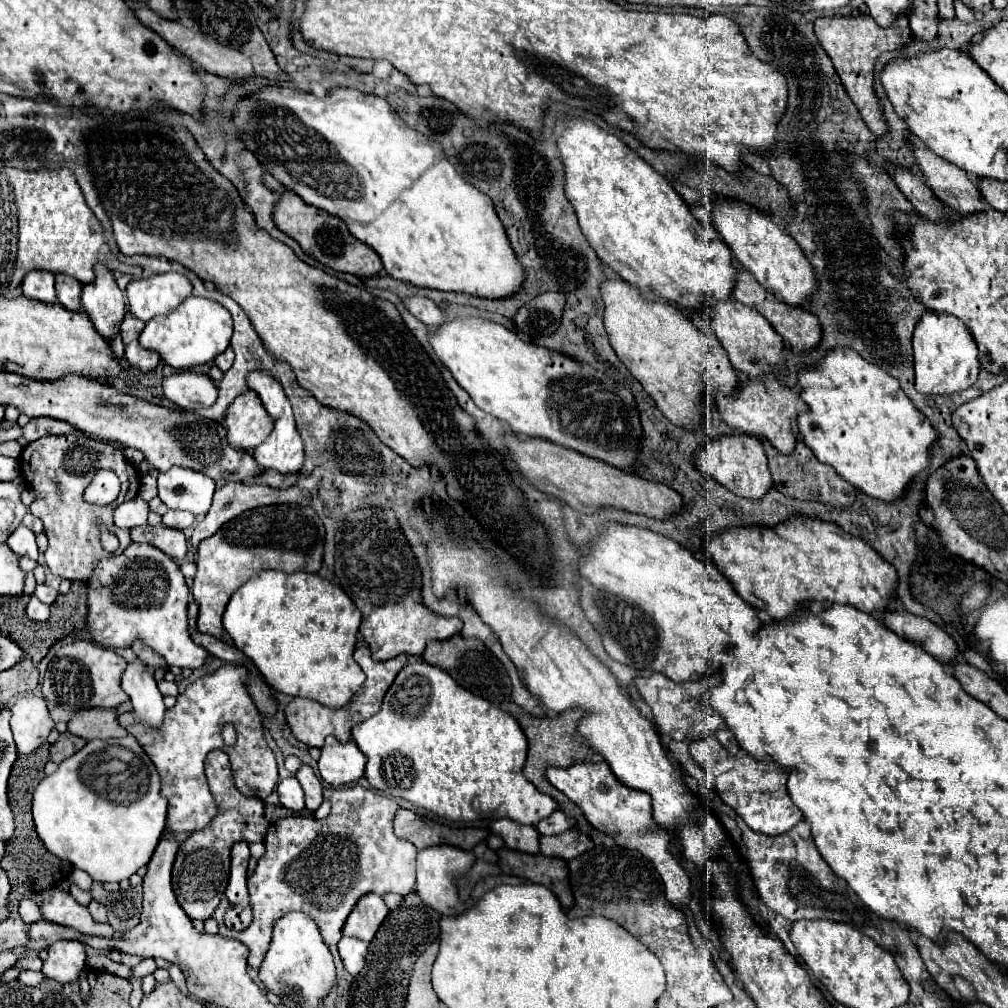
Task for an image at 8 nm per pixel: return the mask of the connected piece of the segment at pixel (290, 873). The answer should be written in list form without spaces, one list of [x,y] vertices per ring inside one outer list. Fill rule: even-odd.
[[[360,785],[348,787],[348,789],[324,789],[326,799],[332,801],[332,811],[324,819],[314,819],[314,817],[286,817],[270,825],[264,845],[266,853],[258,859],[258,865],[254,869],[254,875],[248,877],[248,891],[250,891],[250,905],[254,911],[254,921],[248,929],[244,931],[230,931],[224,927],[224,911],[228,907],[226,897],[220,899],[220,905],[214,911],[214,919],[220,925],[220,935],[222,937],[232,937],[248,945],[250,957],[248,957],[248,967],[258,969],[260,963],[264,961],[264,955],[268,951],[268,943],[272,939],[272,927],[280,915],[286,915],[288,911],[302,911],[308,917],[312,917],[322,933],[322,939],[326,945],[336,945],[342,937],[342,925],[356,905],[356,901],[364,893],[398,893],[398,895],[408,895],[414,885],[416,885],[416,847],[408,843],[406,839],[400,839],[394,835],[392,821],[398,811],[398,803],[392,797],[378,795],[378,791],[364,789]]]

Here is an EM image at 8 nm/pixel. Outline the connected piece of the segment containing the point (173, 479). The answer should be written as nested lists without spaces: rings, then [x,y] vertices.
[[[170,467],[158,475],[158,497],[170,509],[192,511],[204,515],[210,509],[214,481],[200,471],[188,467]]]

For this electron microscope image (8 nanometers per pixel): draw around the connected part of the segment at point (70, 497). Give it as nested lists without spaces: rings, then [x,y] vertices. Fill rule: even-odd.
[[[76,433],[60,435],[60,437],[48,435],[48,437],[32,441],[22,451],[20,465],[22,465],[22,473],[26,481],[36,491],[36,501],[30,505],[30,513],[40,517],[44,523],[44,533],[48,535],[48,541],[50,541],[48,551],[44,555],[54,575],[60,575],[70,581],[86,581],[92,575],[96,563],[100,563],[100,559],[104,557],[110,557],[110,553],[106,553],[100,545],[100,527],[112,529],[112,533],[120,539],[120,549],[112,555],[120,555],[132,543],[128,531],[118,529],[112,523],[112,511],[116,509],[116,505],[128,499],[134,499],[140,489],[140,475],[134,469],[134,465],[126,461],[120,449],[116,449],[114,445],[106,441],[98,441],[98,439],[76,435]],[[98,469],[112,469],[122,481],[122,491],[118,499],[106,507],[90,505],[82,499],[84,489],[88,487],[88,483],[92,481],[92,475]],[[54,477],[58,477],[62,483],[60,491],[54,487],[54,481],[52,481]]]

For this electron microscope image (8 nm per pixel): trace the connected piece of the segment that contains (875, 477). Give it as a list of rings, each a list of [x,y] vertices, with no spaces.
[[[838,347],[836,351],[828,353],[814,369],[800,371],[798,385],[802,387],[800,397],[810,407],[810,413],[800,415],[798,419],[802,441],[812,449],[818,461],[834,467],[844,481],[848,481],[862,493],[884,503],[894,503],[896,499],[902,499],[906,495],[914,475],[930,465],[930,447],[938,439],[936,429],[932,429],[924,413],[918,411],[916,405],[904,395],[900,383],[896,383],[892,375],[864,361],[860,355],[856,355],[856,351]]]

